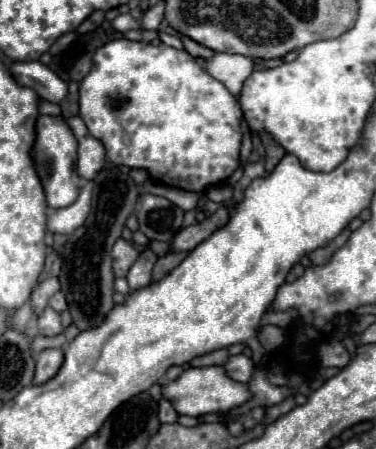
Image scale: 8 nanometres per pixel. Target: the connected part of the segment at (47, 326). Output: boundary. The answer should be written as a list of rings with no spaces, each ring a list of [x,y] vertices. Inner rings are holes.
[[[45,308],[45,312],[39,316],[39,334],[41,336],[57,336],[63,332],[59,314],[53,308]]]

